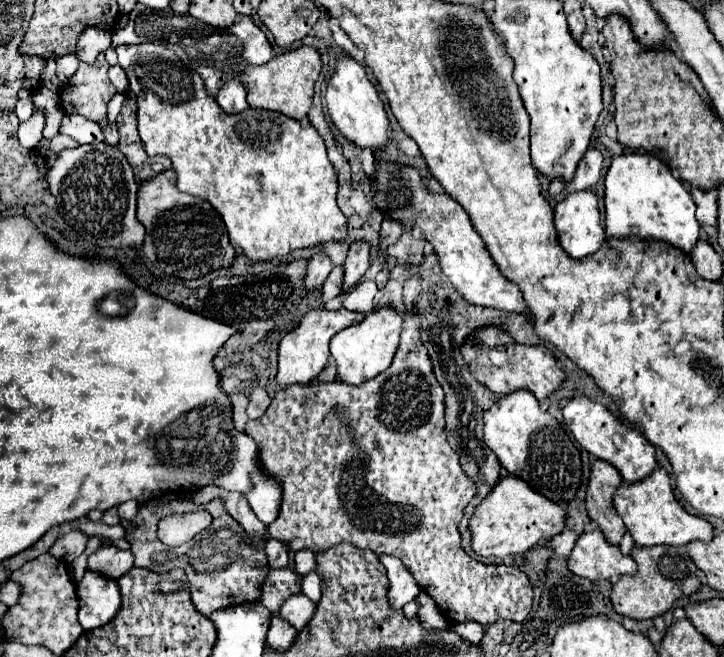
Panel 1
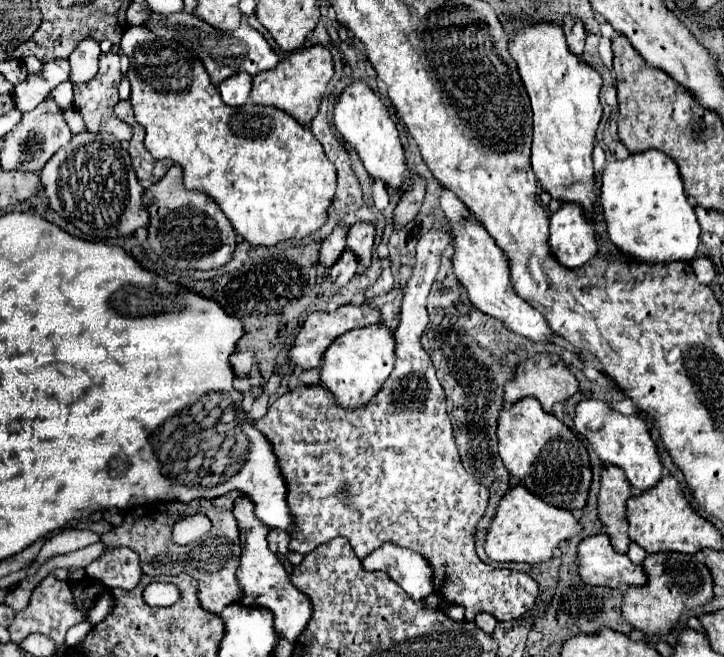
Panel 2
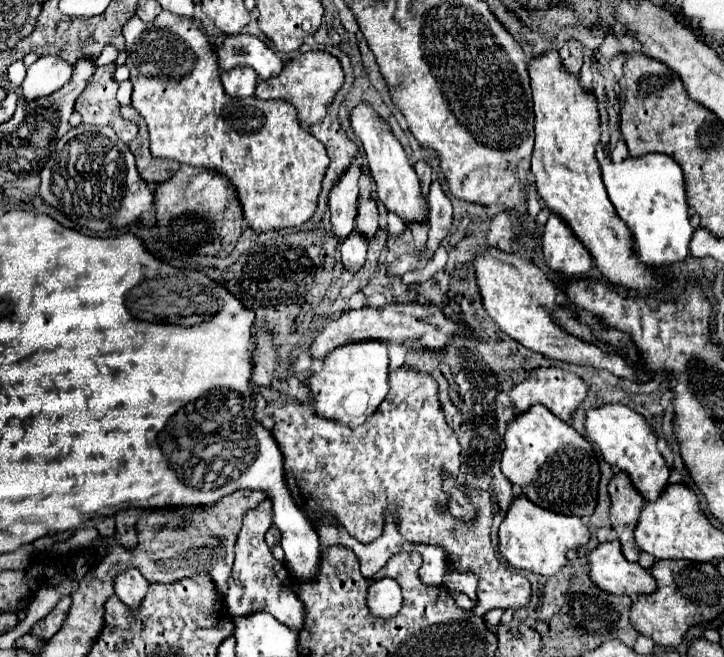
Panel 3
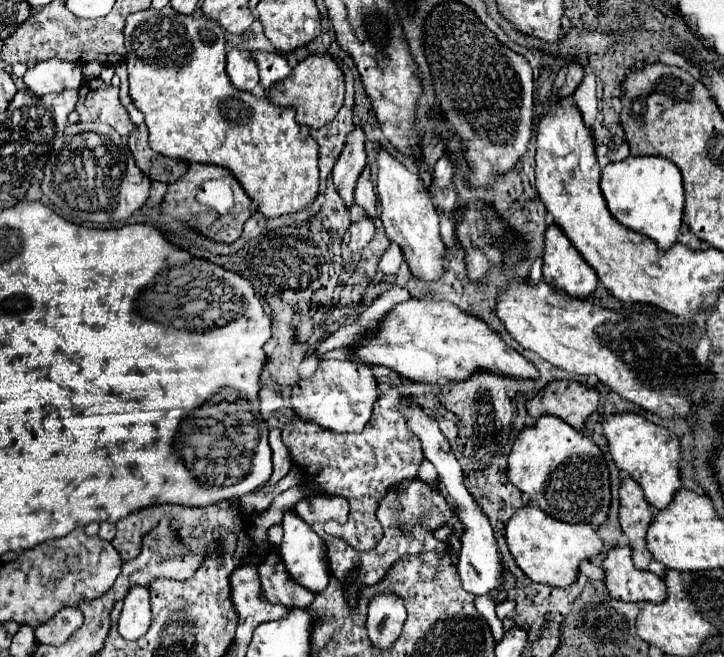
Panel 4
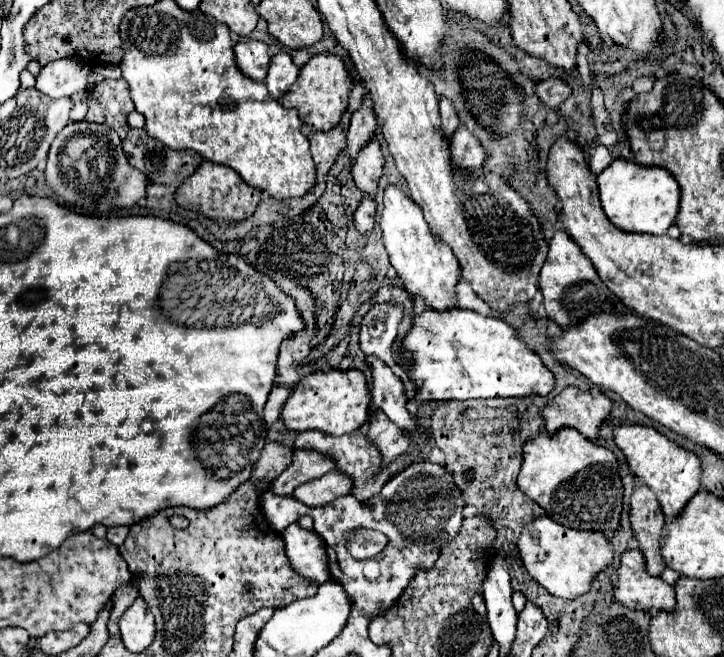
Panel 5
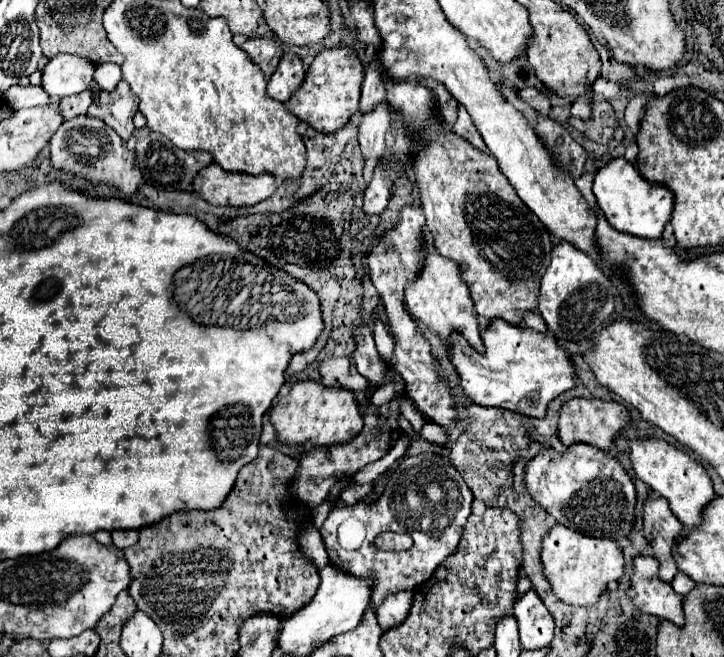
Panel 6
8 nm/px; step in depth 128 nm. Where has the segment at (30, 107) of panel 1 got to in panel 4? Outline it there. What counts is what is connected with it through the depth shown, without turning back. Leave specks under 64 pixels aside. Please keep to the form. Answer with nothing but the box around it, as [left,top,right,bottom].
[24,60,84,96]

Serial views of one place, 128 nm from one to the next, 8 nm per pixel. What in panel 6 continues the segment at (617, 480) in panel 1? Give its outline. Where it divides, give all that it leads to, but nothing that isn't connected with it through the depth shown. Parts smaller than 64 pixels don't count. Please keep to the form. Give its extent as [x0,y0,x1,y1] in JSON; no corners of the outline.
[644,496,682,582]

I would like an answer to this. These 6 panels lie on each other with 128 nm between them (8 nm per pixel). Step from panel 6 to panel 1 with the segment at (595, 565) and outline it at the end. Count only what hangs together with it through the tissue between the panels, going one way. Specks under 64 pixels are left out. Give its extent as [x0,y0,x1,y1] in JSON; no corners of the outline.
[470,476,566,556]

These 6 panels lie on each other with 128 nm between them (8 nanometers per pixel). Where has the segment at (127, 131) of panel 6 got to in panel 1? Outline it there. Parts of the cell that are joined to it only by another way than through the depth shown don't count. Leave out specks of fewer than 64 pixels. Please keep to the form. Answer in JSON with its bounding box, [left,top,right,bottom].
[60,54,120,145]

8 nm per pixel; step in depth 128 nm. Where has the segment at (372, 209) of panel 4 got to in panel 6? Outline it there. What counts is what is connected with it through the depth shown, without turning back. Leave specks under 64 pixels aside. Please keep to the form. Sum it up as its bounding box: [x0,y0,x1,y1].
[358,100,392,160]

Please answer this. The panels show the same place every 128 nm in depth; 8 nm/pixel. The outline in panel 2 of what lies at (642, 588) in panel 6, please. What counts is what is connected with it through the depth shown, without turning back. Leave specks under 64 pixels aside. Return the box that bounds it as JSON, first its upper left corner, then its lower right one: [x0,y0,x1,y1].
[578,534,646,588]

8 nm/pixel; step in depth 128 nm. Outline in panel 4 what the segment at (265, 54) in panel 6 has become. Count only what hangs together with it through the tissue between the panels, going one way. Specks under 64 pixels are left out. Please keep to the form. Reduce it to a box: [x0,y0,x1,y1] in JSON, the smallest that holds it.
[228,48,258,90]

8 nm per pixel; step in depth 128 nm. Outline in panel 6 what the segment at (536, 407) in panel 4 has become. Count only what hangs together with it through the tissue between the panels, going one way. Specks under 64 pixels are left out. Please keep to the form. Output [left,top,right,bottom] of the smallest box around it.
[558,398,632,450]

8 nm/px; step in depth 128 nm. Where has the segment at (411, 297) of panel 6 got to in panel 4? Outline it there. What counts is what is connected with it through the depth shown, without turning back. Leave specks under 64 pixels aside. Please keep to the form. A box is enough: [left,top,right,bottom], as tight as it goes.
[378,152,446,282]

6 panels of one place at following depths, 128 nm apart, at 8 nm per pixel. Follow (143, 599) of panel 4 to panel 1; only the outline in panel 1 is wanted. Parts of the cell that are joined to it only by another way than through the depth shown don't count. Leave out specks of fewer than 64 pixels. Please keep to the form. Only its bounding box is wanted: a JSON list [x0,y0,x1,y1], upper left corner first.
[88,546,134,580]

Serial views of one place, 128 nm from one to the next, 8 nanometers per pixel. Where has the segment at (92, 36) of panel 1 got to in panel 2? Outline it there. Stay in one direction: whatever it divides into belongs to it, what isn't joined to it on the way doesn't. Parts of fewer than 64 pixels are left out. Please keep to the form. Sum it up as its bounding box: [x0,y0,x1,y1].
[68,40,100,84]

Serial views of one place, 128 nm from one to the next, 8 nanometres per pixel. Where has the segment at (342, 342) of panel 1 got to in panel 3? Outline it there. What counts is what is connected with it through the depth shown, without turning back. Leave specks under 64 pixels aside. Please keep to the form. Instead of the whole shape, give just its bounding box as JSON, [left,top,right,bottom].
[306,342,388,428]

